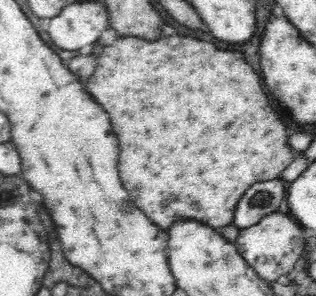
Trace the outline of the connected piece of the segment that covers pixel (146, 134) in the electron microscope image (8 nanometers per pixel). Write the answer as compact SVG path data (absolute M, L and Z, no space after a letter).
M184 32L160 36L156 39L118 35L113 44L105 46L98 55L98 64L92 76L86 78L86 85L96 100L110 112L112 126L120 138L120 148L122 148L120 174L124 178L124 184L128 186L128 192L132 194L132 200L138 204L138 208L144 210L144 214L148 214L156 224L160 224L164 228L168 228L176 216L190 216L190 218L210 220L208 225L212 225L222 232L224 226L231 224L238 198L248 190L248 186L252 186L254 182L280 179L282 172L299 154L290 144L290 136L294 134L294 130L286 124L280 110L274 104L270 104L272 98L264 88L262 76L248 62L246 54L240 50L232 50L232 48L218 48L210 40L202 40L202 38L184 34Z

